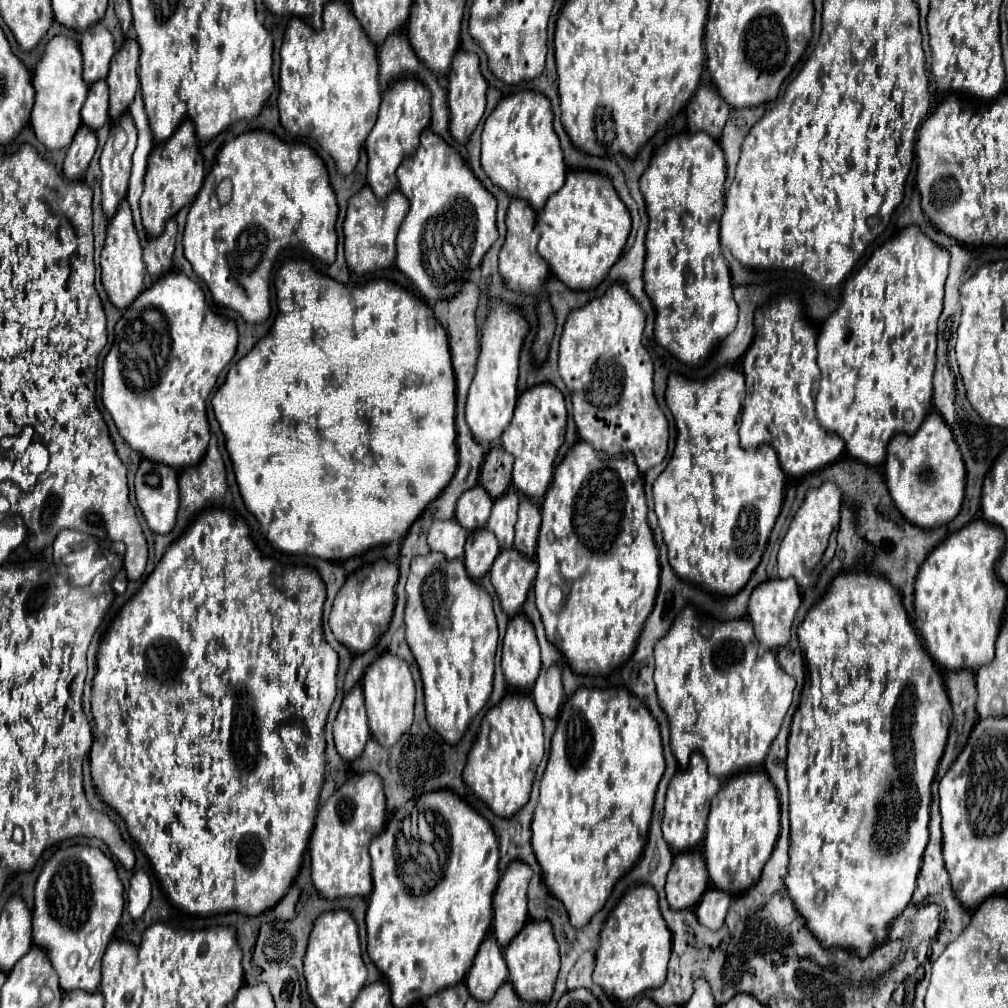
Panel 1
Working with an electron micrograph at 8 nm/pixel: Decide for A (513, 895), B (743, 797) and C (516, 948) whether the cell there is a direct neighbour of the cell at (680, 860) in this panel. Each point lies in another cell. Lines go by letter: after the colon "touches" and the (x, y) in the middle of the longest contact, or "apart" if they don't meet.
A: apart
B: touches (705, 867)
C: apart

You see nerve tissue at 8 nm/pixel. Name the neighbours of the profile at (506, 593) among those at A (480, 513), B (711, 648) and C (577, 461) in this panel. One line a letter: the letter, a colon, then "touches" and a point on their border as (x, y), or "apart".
A: apart
B: apart
C: touches (536, 572)

